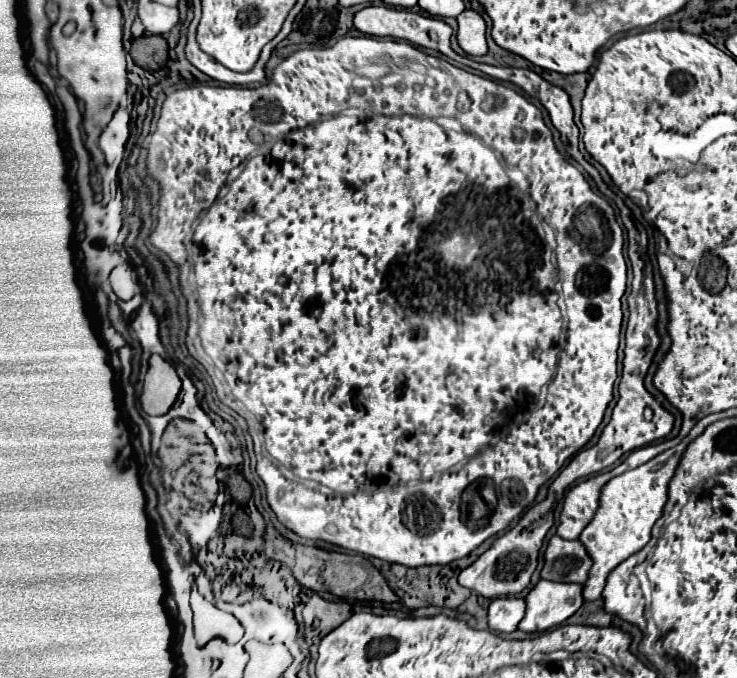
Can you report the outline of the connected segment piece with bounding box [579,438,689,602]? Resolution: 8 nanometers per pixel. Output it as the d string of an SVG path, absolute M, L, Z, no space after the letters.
M685 438L677 446L655 456L653 460L645 462L639 468L627 470L621 476L611 478L603 490L599 500L599 510L595 512L595 518L589 522L589 526L581 532L579 540L585 546L587 554L593 560L593 568L589 570L589 578L583 586L585 602L599 600L601 592L605 588L607 574L619 566L623 560L627 560L631 554L639 552L651 538L651 528L655 520L661 516L663 506L667 502L667 486L673 478L673 472L681 460L683 450L689 444L685 444Z

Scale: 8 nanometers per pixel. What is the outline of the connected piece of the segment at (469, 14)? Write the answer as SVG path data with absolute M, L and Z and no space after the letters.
M463 10L457 16L457 24L459 24L457 42L463 48L463 52L469 56L487 54L487 40L485 40L487 26L483 18L475 10Z

